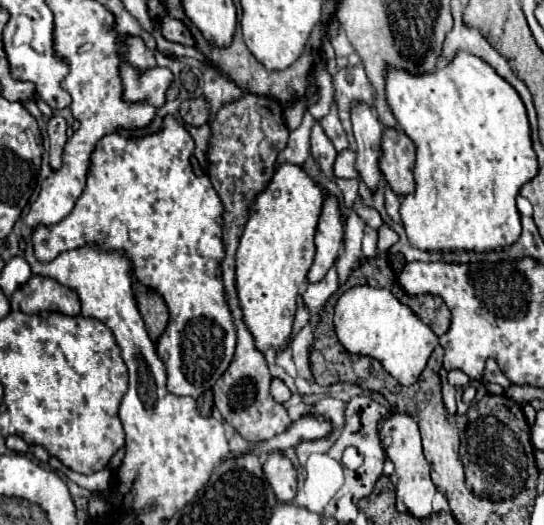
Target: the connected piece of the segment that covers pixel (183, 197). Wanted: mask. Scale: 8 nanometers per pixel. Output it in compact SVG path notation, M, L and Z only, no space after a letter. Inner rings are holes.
M168 114L164 120L162 120L162 130L160 132L152 132L152 134L142 134L142 136L136 136L136 138L124 138L120 136L118 132L114 134L106 134L94 148L92 152L92 158L90 158L90 172L88 172L88 180L86 180L86 188L84 192L80 194L80 198L76 200L76 206L74 210L58 224L54 226L40 226L34 230L32 234L32 244L34 244L34 254L40 262L52 262L60 252L66 252L66 250L74 250L74 248L82 248L82 246L100 246L102 250L106 252L116 252L120 250L126 260L134 266L135 279L156 290L158 294L164 298L166 306L168 306L168 312L170 312L170 322L166 326L166 330L160 334L158 342L156 342L156 352L158 352L158 358L162 358L164 366L166 366L166 376L168 376L168 390L176 396L192 396L192 398L198 398L202 396L206 390L210 390L214 386L214 382L224 374L224 370L230 366L230 360L234 356L234 348L236 348L236 326L232 322L232 314L230 314L230 308L226 304L226 298L224 298L224 286L222 286L222 272L220 272L220 260L224 258L224 244L222 244L222 202L216 194L216 190L212 188L208 175L202 175L200 177L194 176L192 172L192 166L190 166L190 156L194 152L194 140L192 136L188 134L188 130L172 116Z

